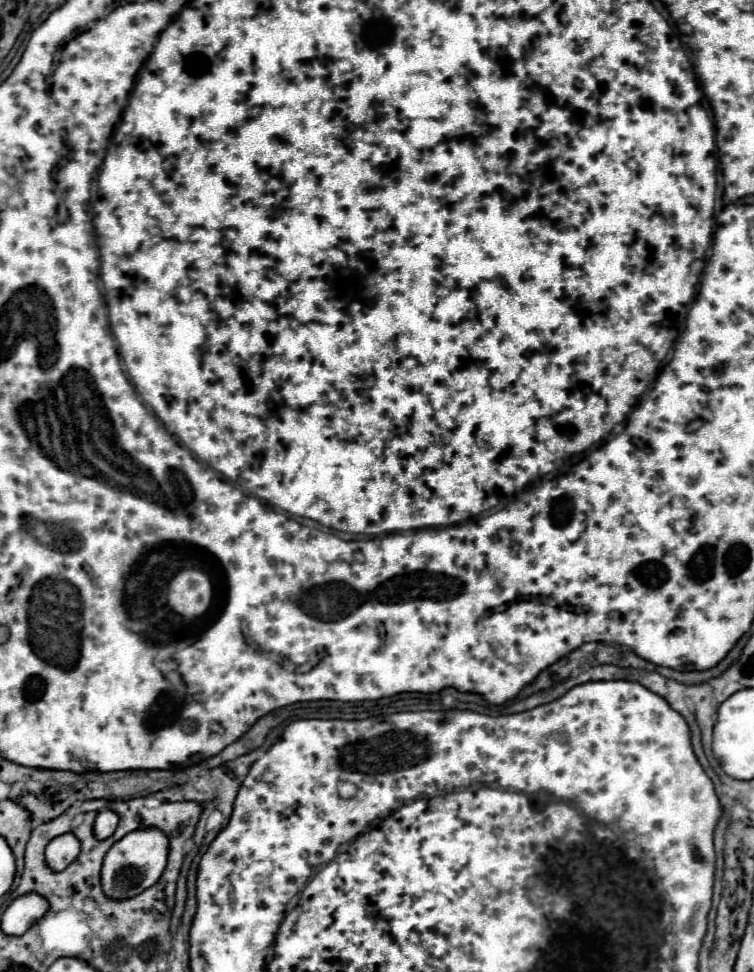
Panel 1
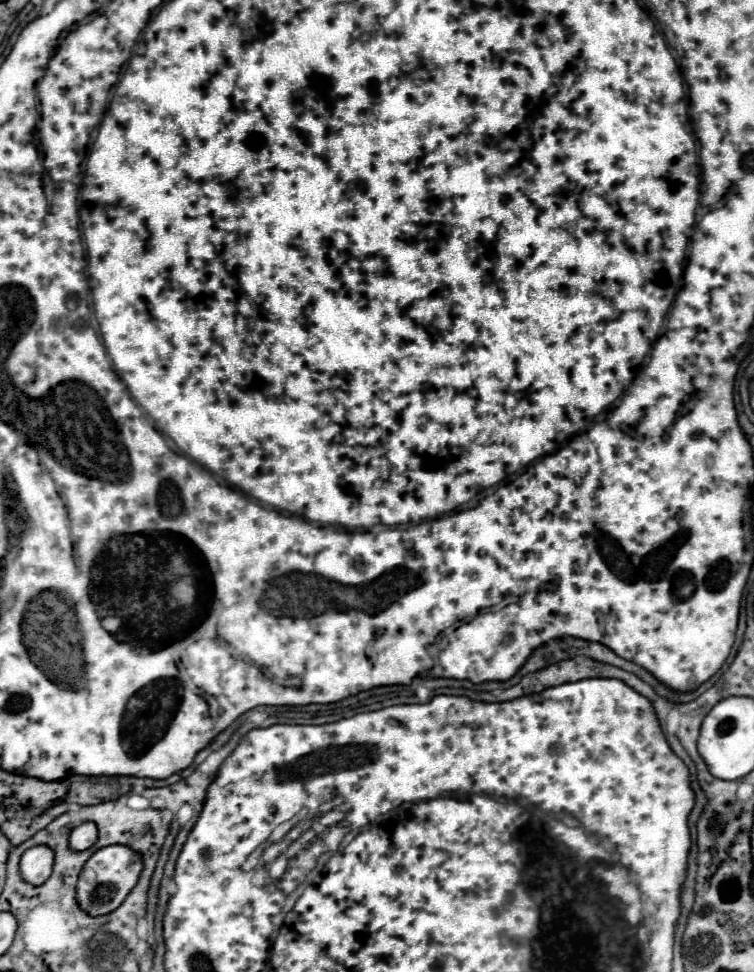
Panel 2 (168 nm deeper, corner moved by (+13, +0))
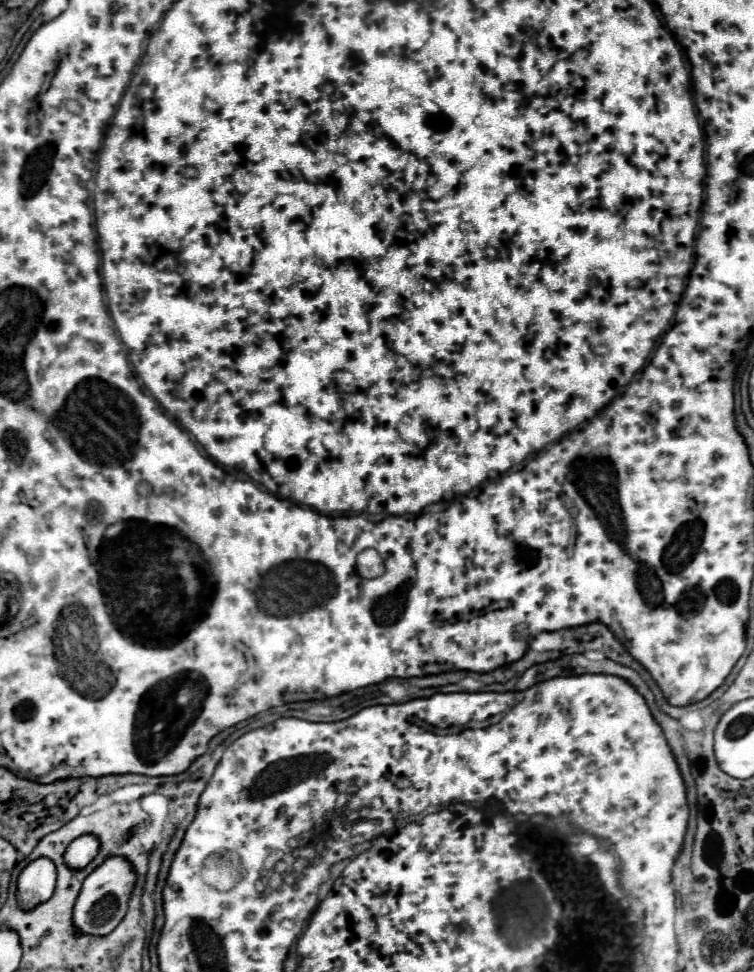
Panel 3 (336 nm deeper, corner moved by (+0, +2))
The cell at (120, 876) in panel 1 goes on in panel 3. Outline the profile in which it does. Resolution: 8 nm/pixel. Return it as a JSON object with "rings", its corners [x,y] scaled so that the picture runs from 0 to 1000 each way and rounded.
{"rings":[[[143,881],[109,909],[98,932],[98,951],[117,961],[146,961],[167,942],[175,916],[180,912],[180,895],[164,881]]]}

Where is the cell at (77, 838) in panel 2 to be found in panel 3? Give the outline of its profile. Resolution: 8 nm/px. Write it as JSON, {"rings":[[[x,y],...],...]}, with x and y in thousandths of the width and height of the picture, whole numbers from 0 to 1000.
{"rings":[[[109,858],[90,870],[90,874],[85,879],[85,885],[93,893],[106,895],[130,879],[130,874],[133,874],[130,862],[125,858]]]}

